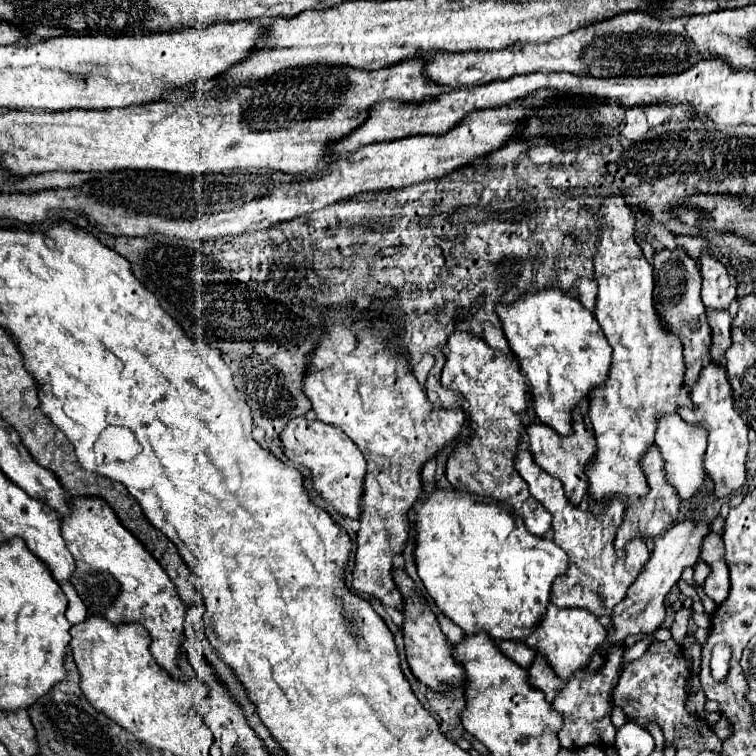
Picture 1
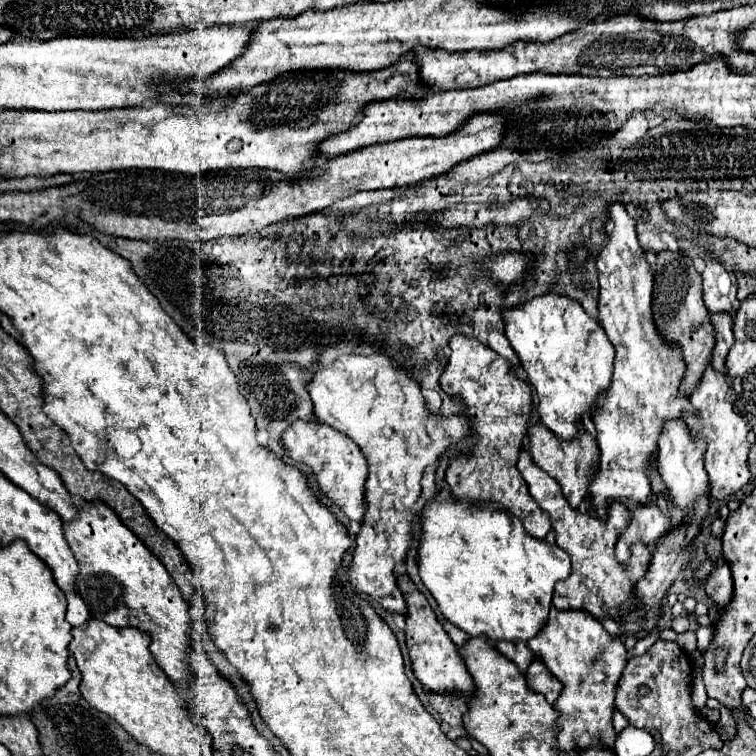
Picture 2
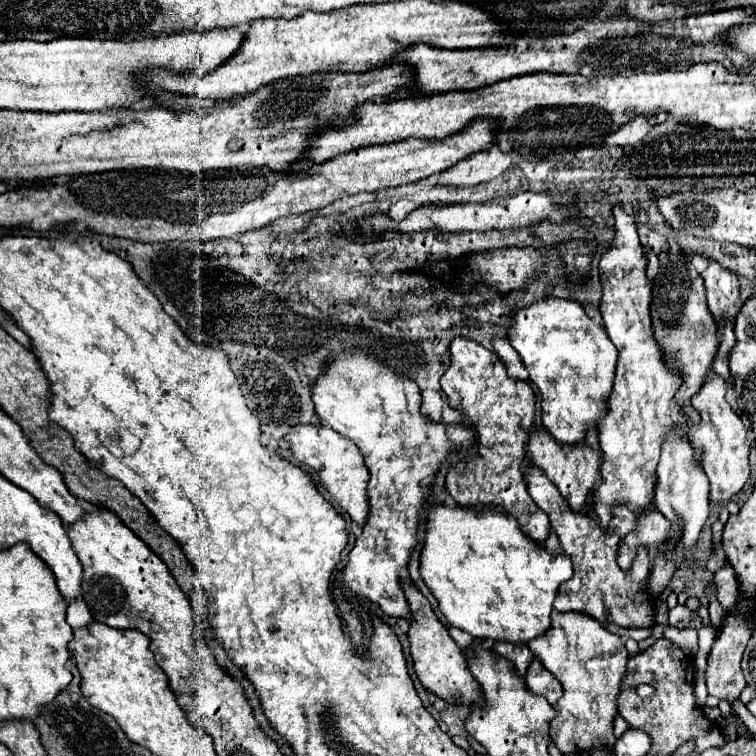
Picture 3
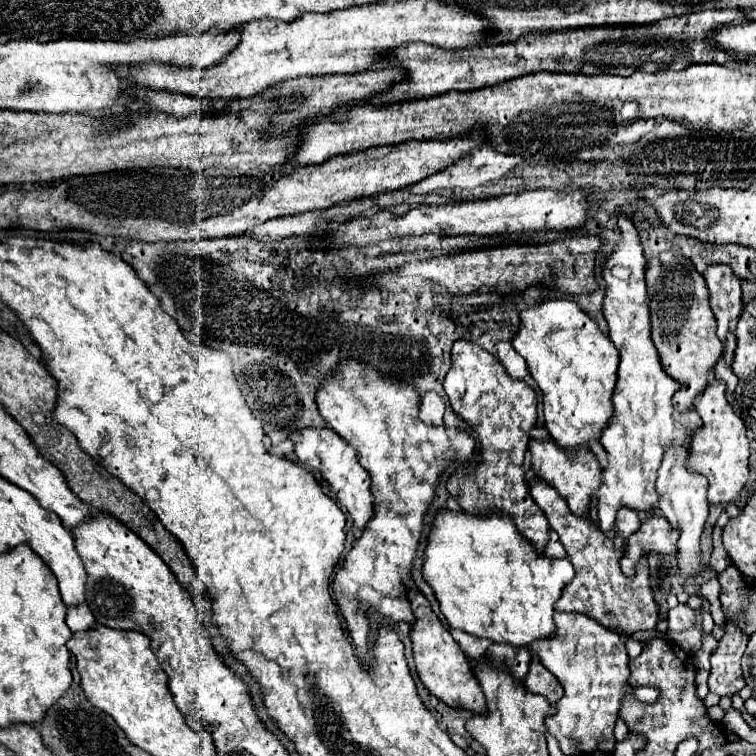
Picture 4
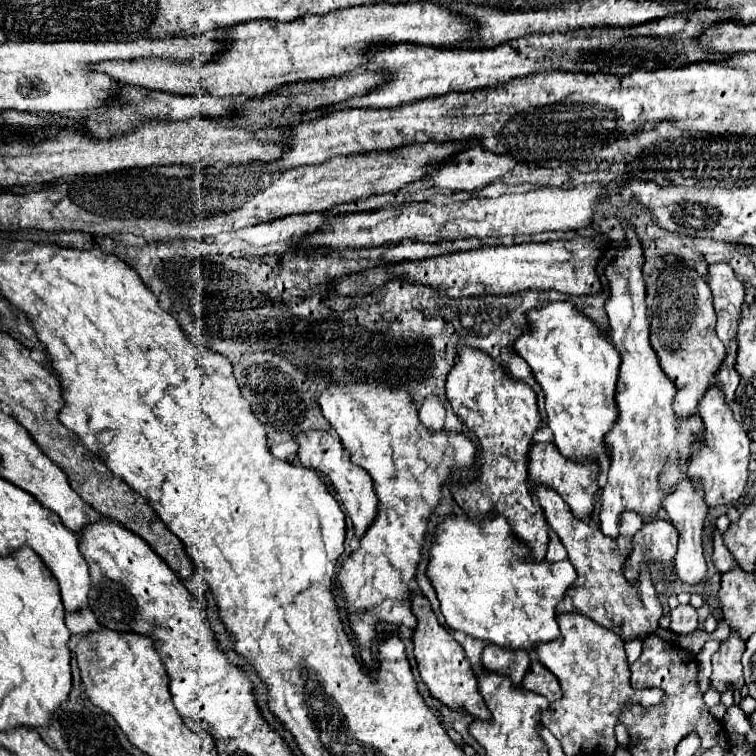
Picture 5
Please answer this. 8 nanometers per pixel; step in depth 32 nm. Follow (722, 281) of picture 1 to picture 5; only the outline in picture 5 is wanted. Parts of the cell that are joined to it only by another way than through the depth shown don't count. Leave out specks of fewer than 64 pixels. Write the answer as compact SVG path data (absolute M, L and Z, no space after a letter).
M730 264L708 266L708 286L714 296L714 312L718 316L716 334L722 342L728 342L736 334L736 324L742 316L744 286L736 278Z

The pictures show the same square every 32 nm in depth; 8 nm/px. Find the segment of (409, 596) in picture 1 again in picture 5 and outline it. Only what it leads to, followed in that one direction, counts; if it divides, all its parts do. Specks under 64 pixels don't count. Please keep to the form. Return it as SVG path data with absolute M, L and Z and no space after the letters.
M412 592L412 612L414 612L416 620L418 620L418 624L414 628L414 634L412 634L414 658L418 662L420 678L424 680L424 684L428 686L432 696L438 698L442 704L446 704L452 710L468 712L474 718L486 718L488 720L490 712L488 712L488 708L484 704L484 698L482 698L482 694L478 690L478 678L472 672L470 660L466 658L462 646L452 638L450 630L446 630L438 622L436 614L430 608L430 602L424 596L416 594L416 592Z

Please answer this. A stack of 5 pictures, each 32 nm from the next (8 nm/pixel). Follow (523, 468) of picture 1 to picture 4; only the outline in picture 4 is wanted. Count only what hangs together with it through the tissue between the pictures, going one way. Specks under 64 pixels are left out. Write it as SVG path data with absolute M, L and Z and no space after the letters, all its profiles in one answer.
M536 474L528 476L530 496L534 502L544 510L548 516L548 522L552 530L558 532L562 546L566 548L568 558L572 560L572 566L576 570L576 576L572 582L568 582L562 590L562 596L554 604L558 612L580 612L596 622L600 622L606 628L614 628L620 632L636 632L636 630L654 630L658 622L658 604L654 600L654 590L650 586L650 570L648 570L648 558L642 556L636 570L640 574L634 574L632 578L626 578L620 570L618 560L624 556L626 538L636 530L640 524L640 518L630 508L618 510L618 522L616 522L616 536L606 536L594 522L572 514L566 500L558 494L554 486L550 486L546 480L542 480Z

